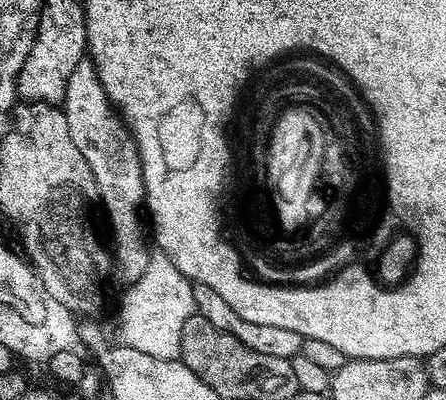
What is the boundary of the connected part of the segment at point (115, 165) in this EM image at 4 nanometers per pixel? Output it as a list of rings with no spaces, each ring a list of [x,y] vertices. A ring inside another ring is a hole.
[[[84,60],[79,62],[75,69],[72,72],[72,75],[68,78],[68,83],[65,84],[64,98],[61,103],[61,109],[63,115],[65,116],[65,124],[69,124],[69,136],[73,140],[73,144],[77,144],[77,148],[81,152],[81,156],[85,156],[85,164],[89,164],[89,172],[93,172],[93,180],[95,181],[95,192],[98,198],[98,201],[103,202],[103,210],[107,213],[107,222],[111,225],[111,238],[115,241],[115,246],[113,245],[113,258],[117,263],[117,274],[120,274],[124,278],[127,284],[132,284],[139,279],[141,272],[145,272],[145,264],[149,264],[149,260],[152,256],[152,251],[147,250],[147,242],[149,246],[149,234],[143,231],[143,222],[145,226],[145,218],[141,211],[145,206],[145,195],[143,193],[143,165],[141,164],[141,156],[139,155],[139,149],[135,143],[135,138],[132,136],[130,130],[127,128],[127,123],[123,121],[122,117],[117,113],[114,106],[111,105],[111,102],[107,99],[107,93],[105,88],[101,84],[101,80],[97,76],[95,71],[95,66],[90,62],[90,60]]]

